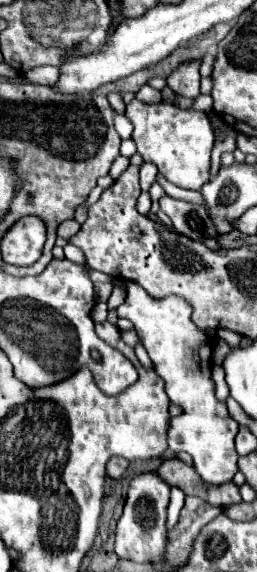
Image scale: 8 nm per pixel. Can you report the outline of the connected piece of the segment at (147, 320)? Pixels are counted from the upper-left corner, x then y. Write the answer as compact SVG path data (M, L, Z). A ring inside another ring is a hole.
M126 282L126 300L124 304L118 308L118 316L120 318L128 318L134 324L134 330L138 334L138 338L144 340L156 340L156 348L146 348L154 370L164 378L166 382L166 394L170 398L172 404L182 408L182 414L170 420L168 426L168 434L166 434L166 442L168 448L172 452L188 452L194 460L194 470L200 474L200 478L206 484L226 484L234 478L234 474L238 472L238 454L234 448L234 438L238 434L238 422L230 418L226 404L222 404L220 400L216 400L214 396L214 382L212 382L212 338L208 336L206 330L200 330L194 322L192 322L192 306L188 302L184 302L180 296L168 296L162 300L154 300L152 296L146 294L146 290L142 286L138 286L136 282Z

